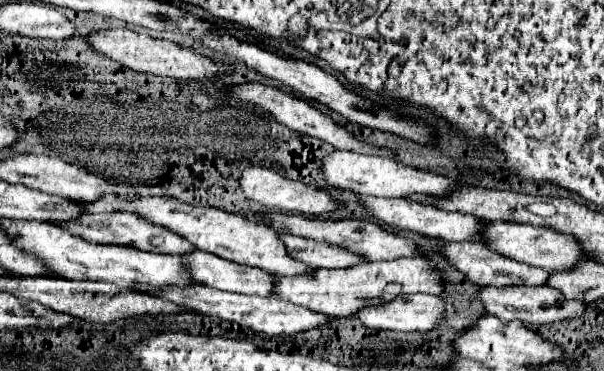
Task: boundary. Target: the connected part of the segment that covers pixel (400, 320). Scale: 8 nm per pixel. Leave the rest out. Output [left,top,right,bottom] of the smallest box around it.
[357,293,445,331]

